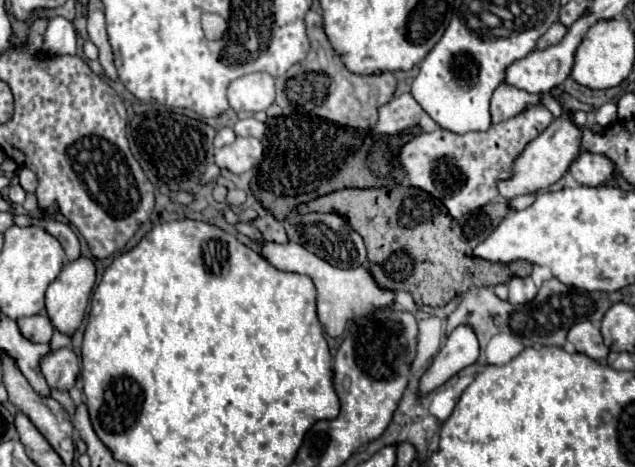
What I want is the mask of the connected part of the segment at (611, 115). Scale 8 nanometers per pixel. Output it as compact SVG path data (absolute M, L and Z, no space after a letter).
M614 102L606 103L606 106L602 106L598 112L596 112L596 122L604 128L608 128L615 122L617 122L617 104Z

